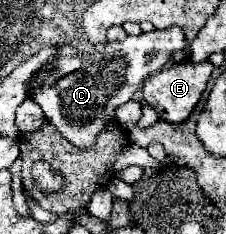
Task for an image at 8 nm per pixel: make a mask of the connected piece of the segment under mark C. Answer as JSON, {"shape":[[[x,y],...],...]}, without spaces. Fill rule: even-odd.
{"shape":[[[180,26],[166,30],[154,30],[140,36],[126,36],[124,40],[106,42],[106,54],[102,62],[90,66],[84,72],[72,72],[60,78],[54,86],[42,86],[30,92],[30,98],[44,110],[44,116],[58,132],[78,148],[90,148],[96,136],[110,124],[116,122],[114,112],[120,104],[130,102],[134,92],[142,88],[144,80],[160,72],[176,50],[186,48],[184,32]]]}

